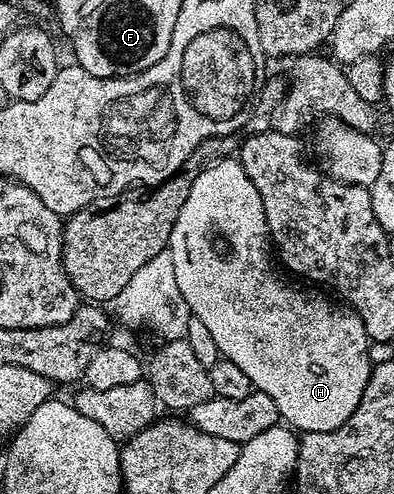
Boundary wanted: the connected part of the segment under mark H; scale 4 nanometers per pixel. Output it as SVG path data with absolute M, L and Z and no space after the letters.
M235 157L213 161L200 171L174 221L167 249L172 251L174 280L178 280L178 292L182 292L191 317L202 320L214 335L220 357L238 364L250 376L253 387L278 404L280 417L289 427L304 434L330 432L350 420L374 365L368 359L366 328L352 309L335 306L320 294L299 290L280 279L281 271L274 265L270 249L262 196Z

